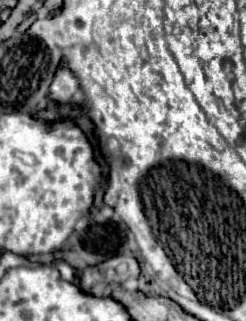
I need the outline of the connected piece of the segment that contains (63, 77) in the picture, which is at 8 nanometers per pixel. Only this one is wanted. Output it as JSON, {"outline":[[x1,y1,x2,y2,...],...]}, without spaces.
{"outline":[[59,68,57,74,55,74,55,80,53,80,51,88,49,88,47,98,51,102,55,102,57,106,69,104,73,100,73,96,75,96,77,88,79,88,79,84,77,84,75,76,67,68]]}

